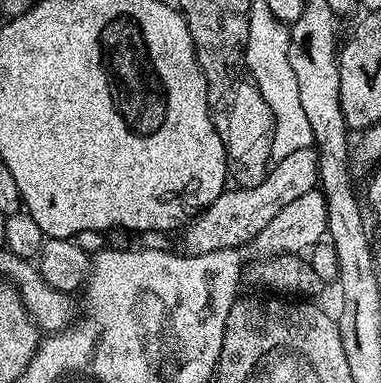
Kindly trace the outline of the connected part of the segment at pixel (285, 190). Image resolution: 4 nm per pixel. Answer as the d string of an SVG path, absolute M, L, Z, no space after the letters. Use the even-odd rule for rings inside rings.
M313 147L299 149L299 153L291 153L288 157L276 160L270 166L265 180L254 187L238 187L221 192L211 205L201 210L201 214L190 219L184 228L184 250L191 255L215 253L215 249L244 248L275 218L275 213L283 209L290 201L303 197L303 193L314 190L318 186L317 152Z

